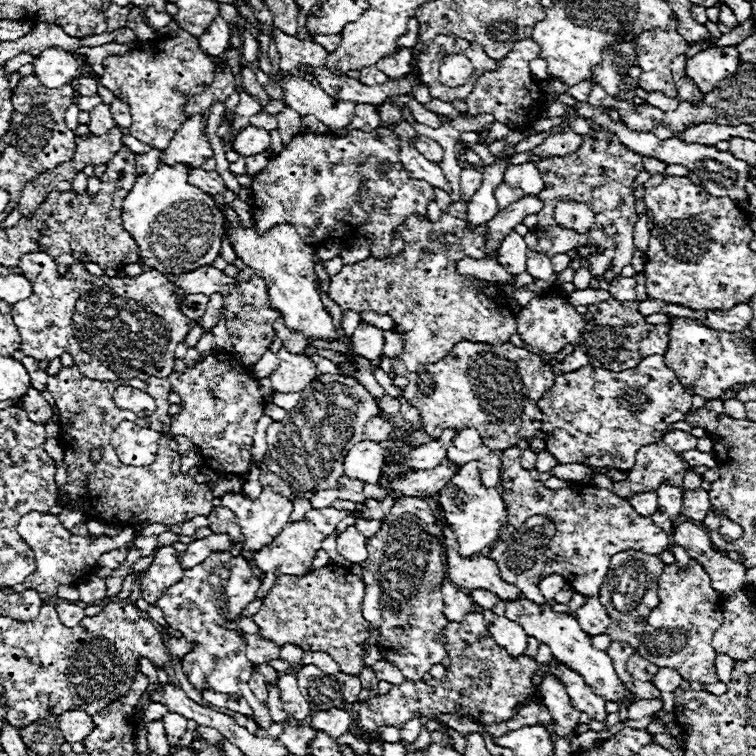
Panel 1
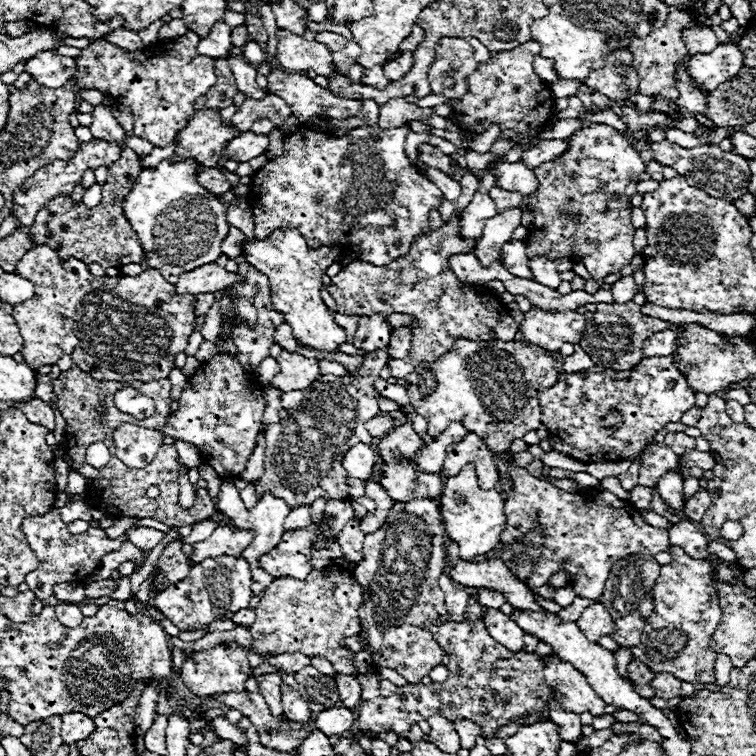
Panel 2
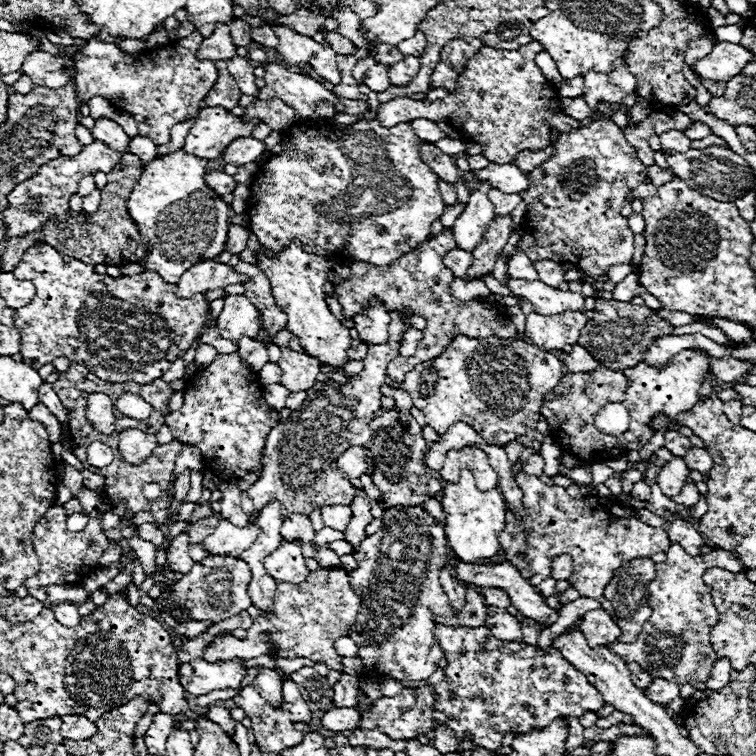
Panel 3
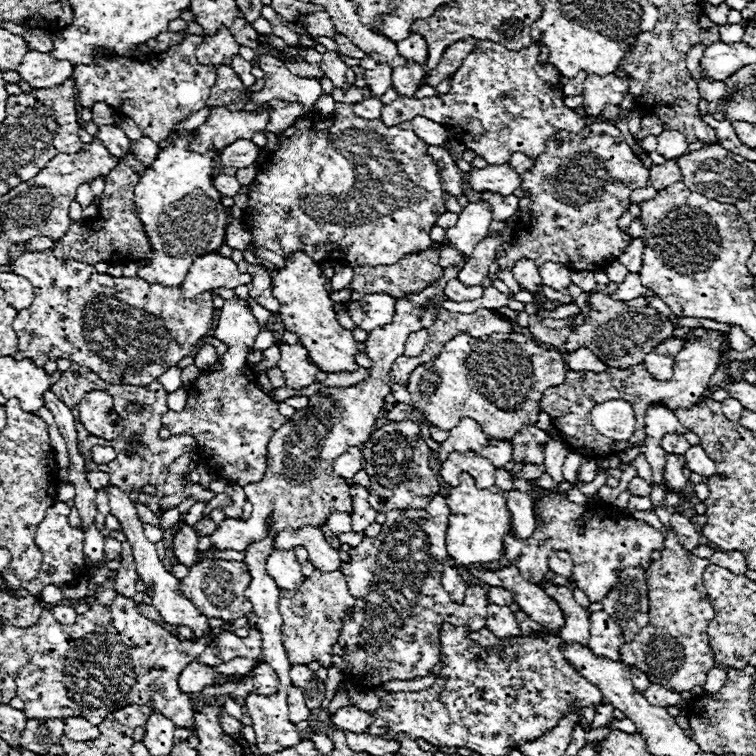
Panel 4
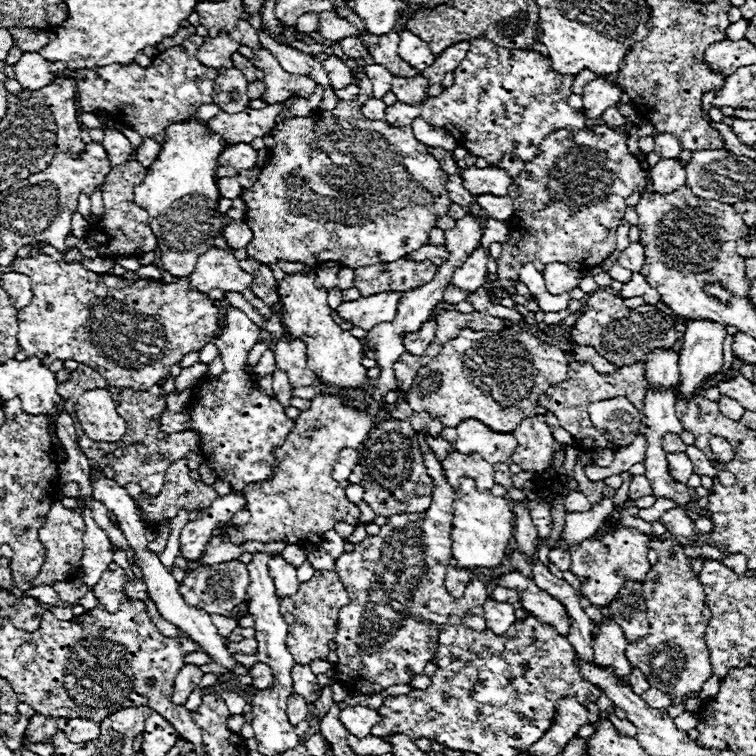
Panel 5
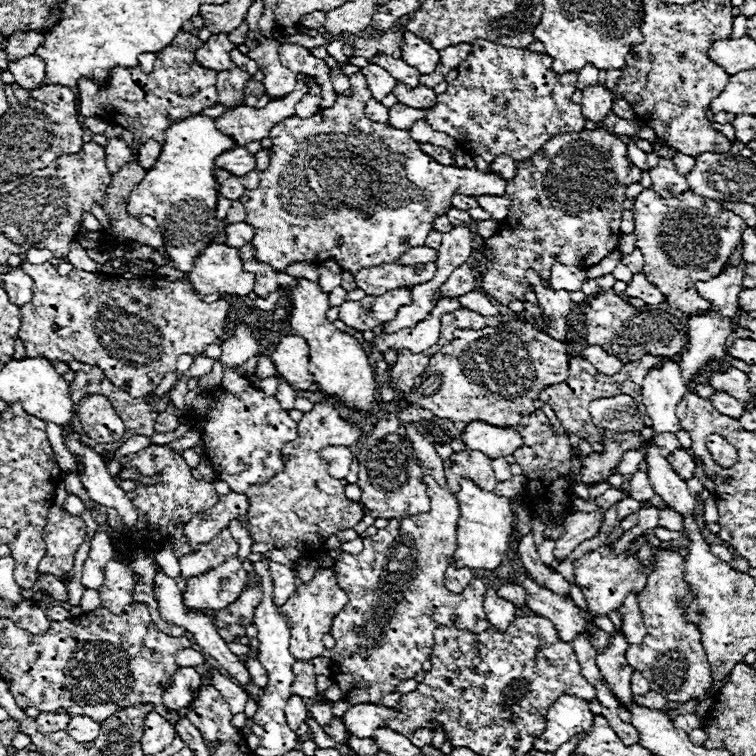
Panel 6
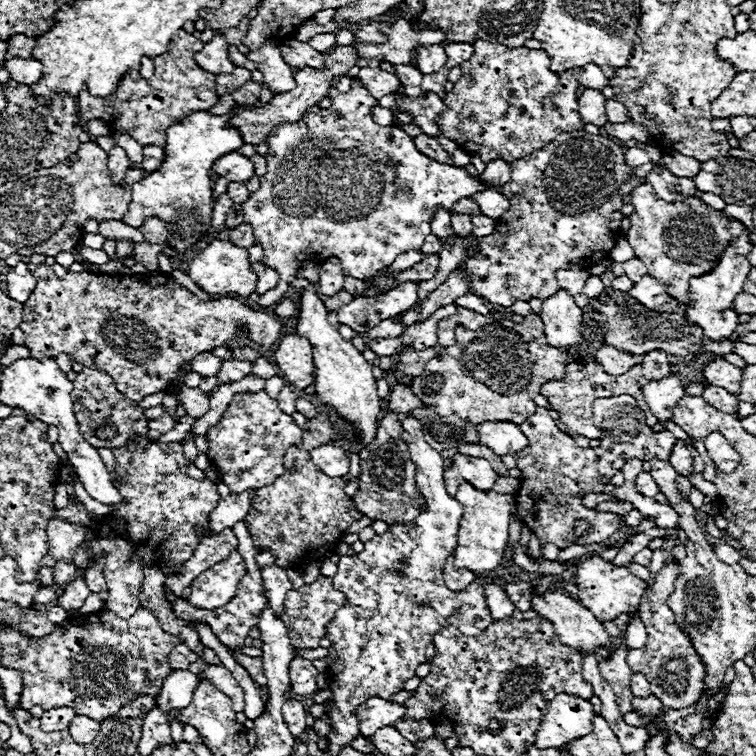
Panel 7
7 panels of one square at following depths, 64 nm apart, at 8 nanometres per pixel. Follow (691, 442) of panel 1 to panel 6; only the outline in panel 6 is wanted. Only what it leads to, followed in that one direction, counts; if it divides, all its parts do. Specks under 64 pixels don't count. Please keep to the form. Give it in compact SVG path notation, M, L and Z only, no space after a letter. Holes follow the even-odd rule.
M664 432L664 434L656 436L656 446L660 448L660 452L664 452L664 456L668 456L668 454L672 454L674 450L682 448L682 444L680 444L678 438L676 438L676 434L672 434L672 432Z

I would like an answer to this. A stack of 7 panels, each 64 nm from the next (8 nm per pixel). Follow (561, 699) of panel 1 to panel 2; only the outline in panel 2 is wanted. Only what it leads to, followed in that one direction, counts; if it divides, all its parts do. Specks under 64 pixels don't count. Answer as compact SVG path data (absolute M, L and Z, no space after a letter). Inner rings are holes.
M556 700L548 702L550 720L558 726L560 738L568 742L578 742L582 738L582 722L576 712L566 712Z

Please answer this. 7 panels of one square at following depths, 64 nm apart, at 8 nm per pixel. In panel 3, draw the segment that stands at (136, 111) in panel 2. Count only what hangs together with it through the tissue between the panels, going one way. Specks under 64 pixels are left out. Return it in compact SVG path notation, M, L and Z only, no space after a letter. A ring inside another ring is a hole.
M192 32L190 36L172 40L158 50L126 54L110 42L92 38L76 58L74 84L78 100L86 102L90 96L104 96L116 110L124 110L136 120L140 136L150 138L156 146L166 144L174 124L196 118L200 100L218 78L214 62L200 62L196 58L200 40L202 36Z

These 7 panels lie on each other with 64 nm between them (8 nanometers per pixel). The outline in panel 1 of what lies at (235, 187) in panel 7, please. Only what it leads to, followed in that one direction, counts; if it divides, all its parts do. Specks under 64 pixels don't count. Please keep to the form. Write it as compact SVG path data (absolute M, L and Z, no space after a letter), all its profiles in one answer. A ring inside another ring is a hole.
M188 168L188 182L208 194L222 194L226 190L218 172L206 172L202 168Z

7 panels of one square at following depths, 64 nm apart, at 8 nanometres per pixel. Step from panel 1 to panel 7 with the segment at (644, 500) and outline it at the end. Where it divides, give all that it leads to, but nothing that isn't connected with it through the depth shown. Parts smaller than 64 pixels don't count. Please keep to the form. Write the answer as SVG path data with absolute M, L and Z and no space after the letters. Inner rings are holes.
M640 472L640 474L636 476L634 484L636 484L636 490L638 490L642 496L648 496L648 498L654 498L654 496L660 492L658 486L656 486L656 482L652 480L652 476L650 476L648 472Z

